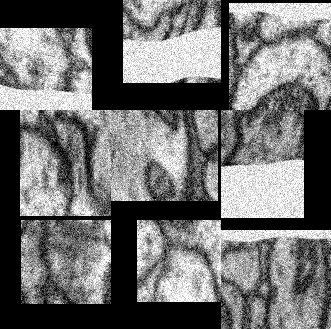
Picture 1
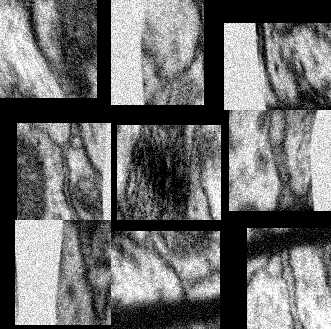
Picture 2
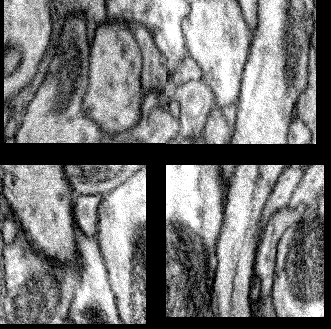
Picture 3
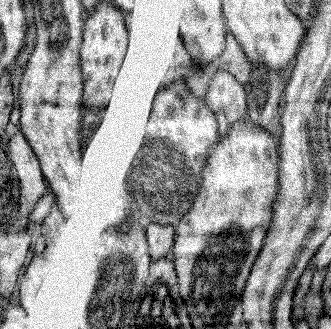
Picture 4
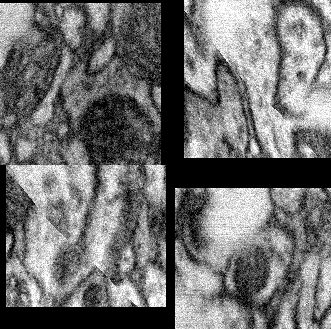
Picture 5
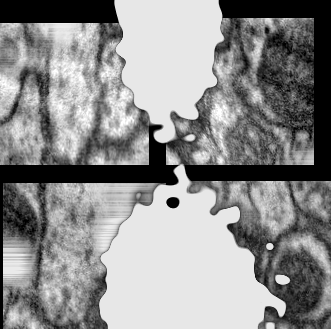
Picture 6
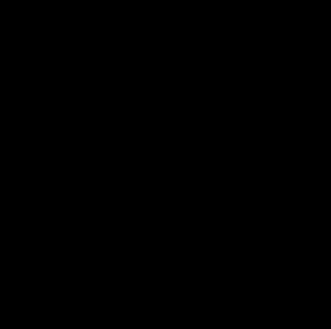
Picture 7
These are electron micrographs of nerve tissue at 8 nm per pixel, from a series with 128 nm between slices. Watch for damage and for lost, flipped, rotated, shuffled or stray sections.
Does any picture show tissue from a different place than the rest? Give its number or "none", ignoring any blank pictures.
none

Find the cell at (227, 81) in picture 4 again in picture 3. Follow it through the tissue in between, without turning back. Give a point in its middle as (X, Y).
(196, 100)

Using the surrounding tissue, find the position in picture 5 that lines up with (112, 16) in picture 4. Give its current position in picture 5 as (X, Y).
(308, 26)

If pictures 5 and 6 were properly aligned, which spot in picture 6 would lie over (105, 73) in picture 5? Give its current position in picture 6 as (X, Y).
(243, 99)

